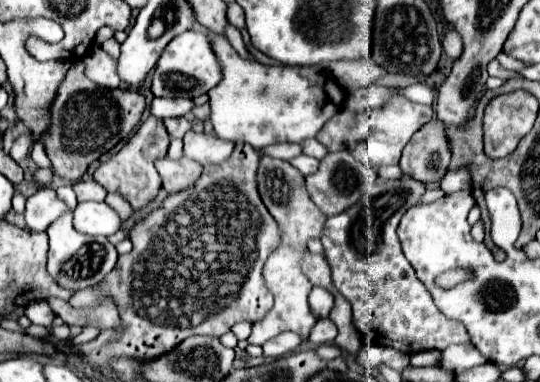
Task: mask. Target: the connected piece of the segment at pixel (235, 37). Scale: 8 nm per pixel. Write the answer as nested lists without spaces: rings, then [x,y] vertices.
[[[228,27],[226,29],[226,37],[228,37],[228,41],[230,41],[230,45],[240,53],[240,57],[244,57],[246,61],[254,61],[254,57],[250,55],[250,51],[244,47],[244,43],[242,43],[242,35],[240,35],[240,31],[236,29],[236,27]]]

